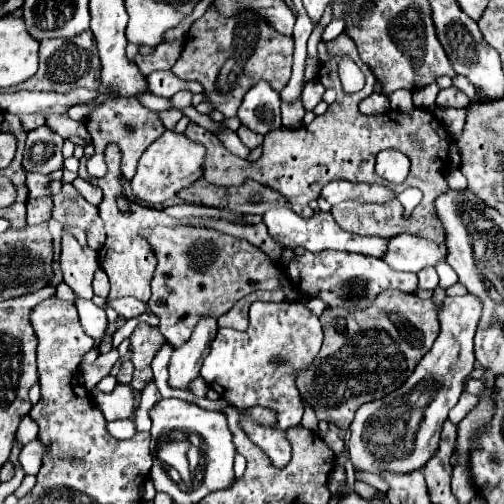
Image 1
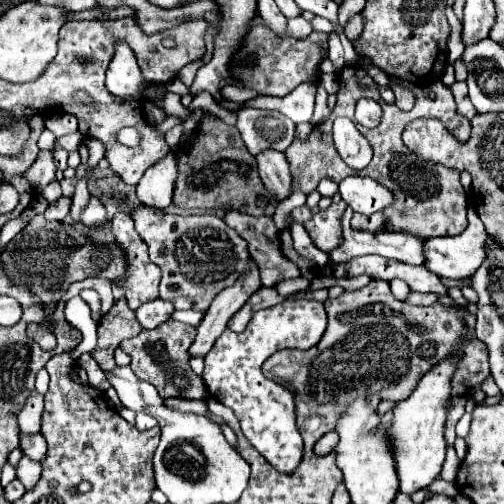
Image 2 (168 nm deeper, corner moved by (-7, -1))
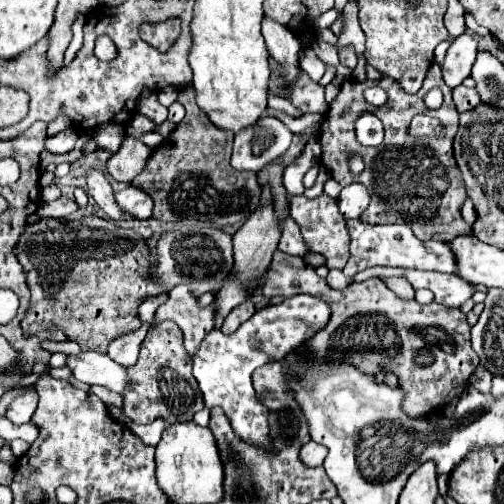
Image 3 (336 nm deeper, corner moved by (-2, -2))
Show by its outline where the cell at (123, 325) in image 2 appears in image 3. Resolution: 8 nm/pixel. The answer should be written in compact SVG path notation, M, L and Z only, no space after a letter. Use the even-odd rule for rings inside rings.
M83 217L79 221L39 219L37 223L25 227L13 253L17 255L31 289L29 309L21 321L23 335L61 329L71 341L79 343L81 351L107 353L107 347L115 337L127 335L141 327L137 305L145 297L167 291L149 277L149 249L145 247L143 237L133 229L119 227L115 221L101 217Z

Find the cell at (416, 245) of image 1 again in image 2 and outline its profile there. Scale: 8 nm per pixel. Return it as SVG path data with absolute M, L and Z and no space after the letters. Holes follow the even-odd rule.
M470 205L467 210L468 226L458 236L444 236L444 238L428 238L424 240L424 252L426 252L426 268L442 278L470 278L484 262L486 258L486 238L484 224L478 218L476 208Z

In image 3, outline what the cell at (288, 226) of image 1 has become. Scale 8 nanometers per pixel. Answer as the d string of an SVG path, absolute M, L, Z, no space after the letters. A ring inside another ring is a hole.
M349 219L347 229L351 235L351 257L343 269L347 277L373 265L411 267L411 269L423 269L423 271L427 269L427 271L441 271L441 273L455 271L455 259L451 255L451 249L445 243L419 241L413 235L411 227L407 225L365 225L359 219Z

